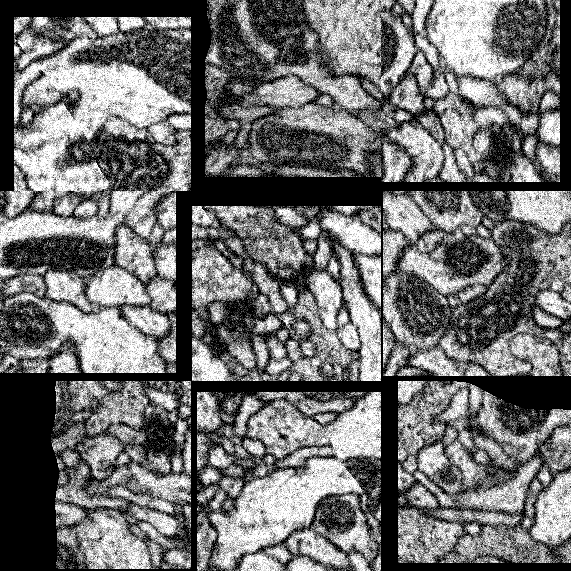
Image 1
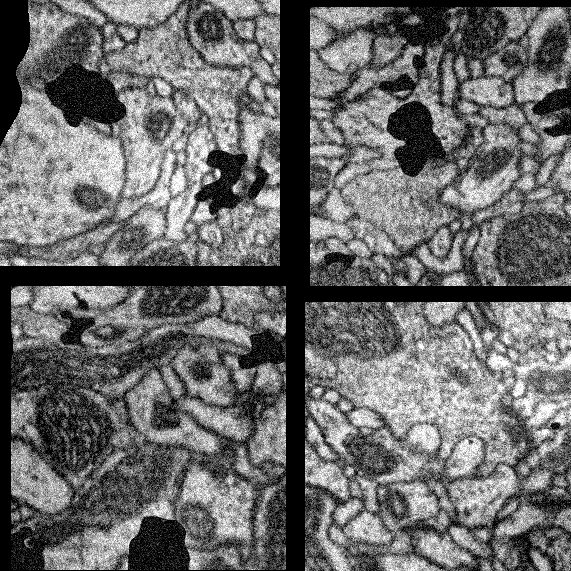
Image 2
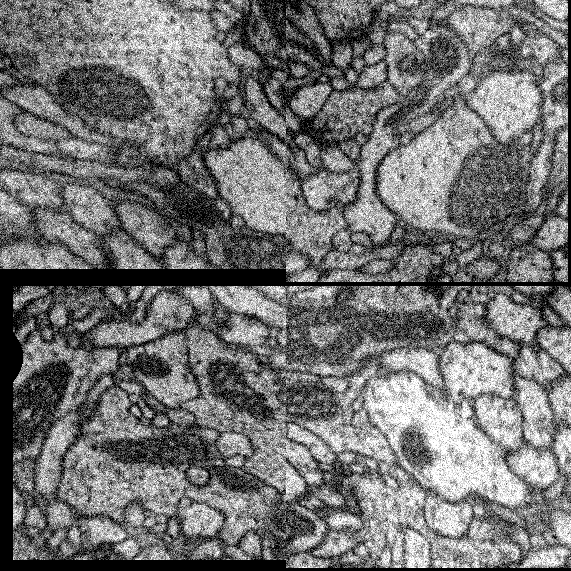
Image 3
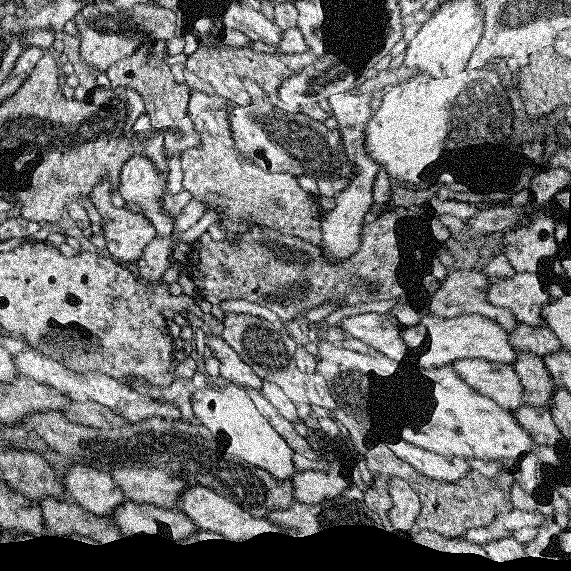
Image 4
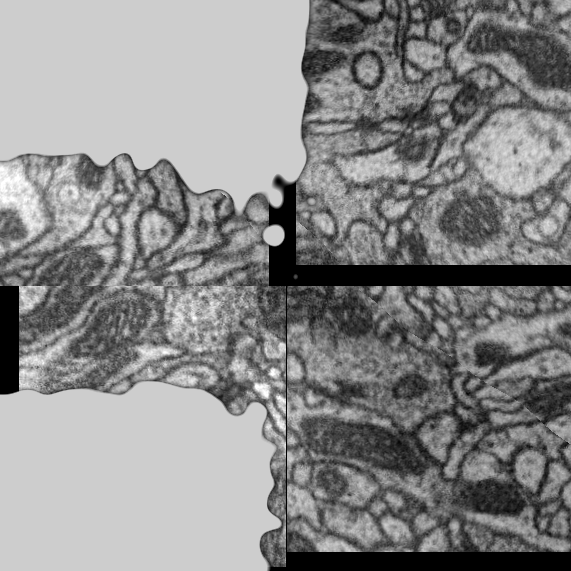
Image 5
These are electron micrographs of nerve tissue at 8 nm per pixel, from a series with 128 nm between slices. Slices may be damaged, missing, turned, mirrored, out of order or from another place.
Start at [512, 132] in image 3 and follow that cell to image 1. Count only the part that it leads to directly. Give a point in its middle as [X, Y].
[570, 504]

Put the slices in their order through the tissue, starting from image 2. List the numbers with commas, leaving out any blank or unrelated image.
2, 5, 1, 4, 3

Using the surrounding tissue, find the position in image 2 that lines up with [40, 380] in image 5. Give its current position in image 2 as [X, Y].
[79, 358]

